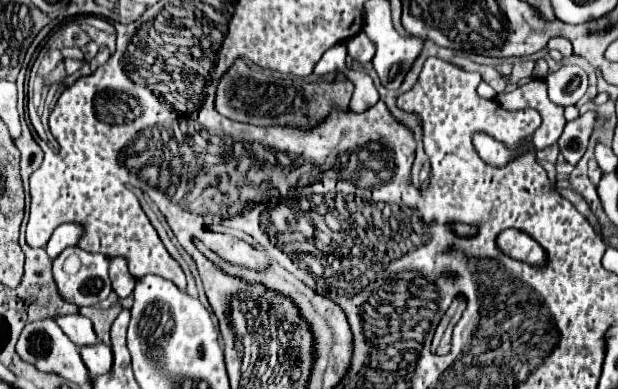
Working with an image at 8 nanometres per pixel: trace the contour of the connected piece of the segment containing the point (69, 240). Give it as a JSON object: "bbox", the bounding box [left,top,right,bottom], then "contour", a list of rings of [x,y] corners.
{"bbox":[45,223,83,259],"contour":[[[63,223],[53,231],[49,243],[45,245],[45,251],[47,251],[49,257],[55,259],[63,249],[77,247],[81,237],[83,237],[83,225],[79,225],[79,223]]]}

